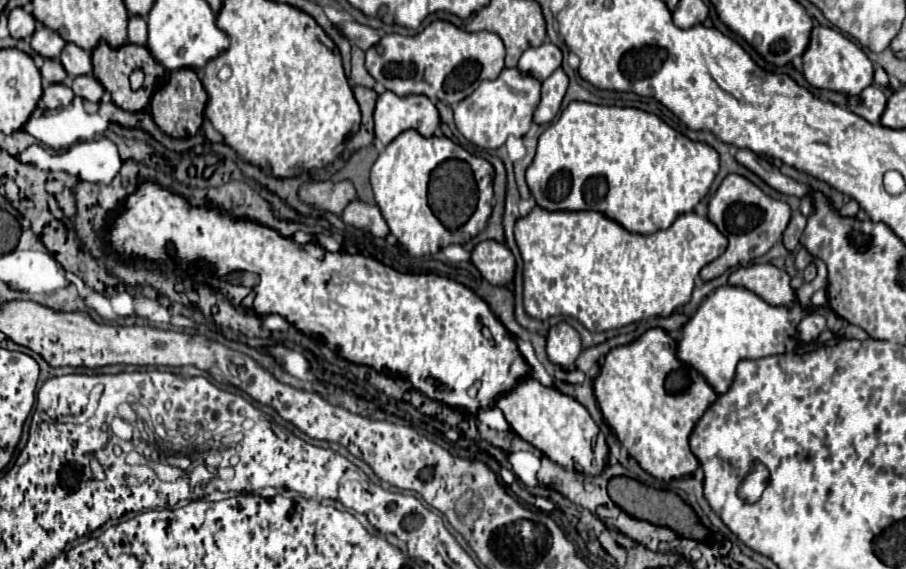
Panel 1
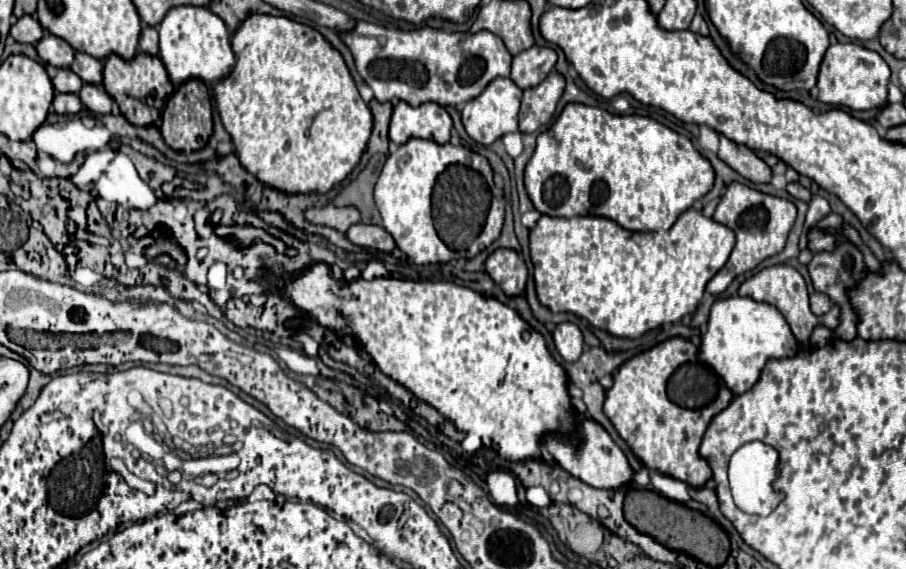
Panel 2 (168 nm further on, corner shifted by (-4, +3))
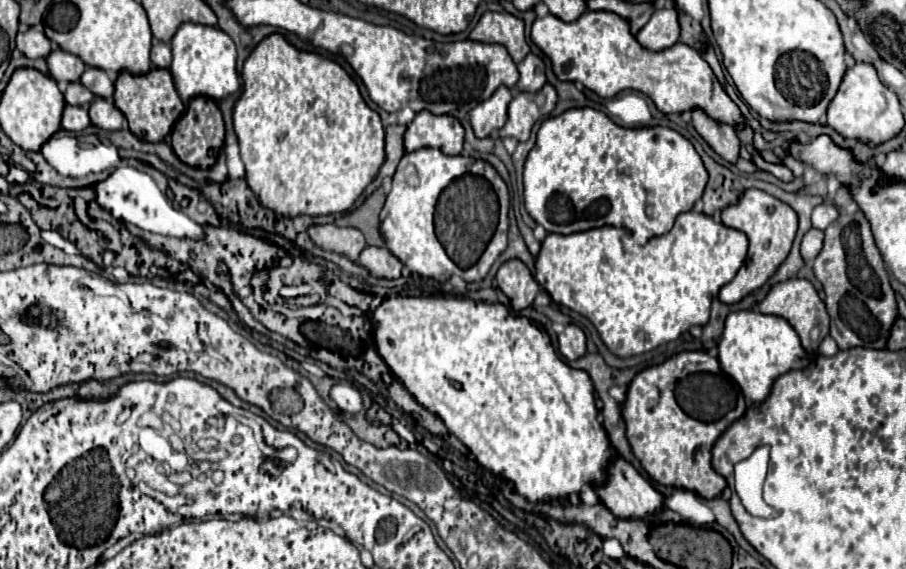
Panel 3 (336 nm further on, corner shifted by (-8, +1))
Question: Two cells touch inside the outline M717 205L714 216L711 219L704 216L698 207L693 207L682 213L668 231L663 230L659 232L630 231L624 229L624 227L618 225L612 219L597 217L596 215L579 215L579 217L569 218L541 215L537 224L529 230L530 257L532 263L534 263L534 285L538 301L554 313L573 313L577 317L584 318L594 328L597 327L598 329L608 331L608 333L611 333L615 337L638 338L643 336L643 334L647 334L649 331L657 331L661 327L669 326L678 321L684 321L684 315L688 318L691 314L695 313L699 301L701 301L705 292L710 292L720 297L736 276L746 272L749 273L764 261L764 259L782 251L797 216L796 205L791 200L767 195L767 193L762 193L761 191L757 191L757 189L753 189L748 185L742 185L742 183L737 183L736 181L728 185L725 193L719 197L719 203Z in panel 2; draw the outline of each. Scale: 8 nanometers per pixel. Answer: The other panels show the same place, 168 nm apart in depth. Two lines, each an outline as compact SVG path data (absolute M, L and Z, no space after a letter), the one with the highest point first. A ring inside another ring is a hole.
M734 181L728 185L725 193L719 197L713 219L728 229L734 231L735 244L726 264L708 281L705 292L717 297L728 288L736 276L755 269L764 259L778 254L785 247L785 243L796 219L796 205L789 199L767 195Z
M698 207L688 209L688 211L682 213L678 220L668 229L659 232L634 232L628 229L624 229L612 219L606 217L597 217L596 215L579 215L579 217L550 217L548 215L541 215L537 224L529 230L529 243L530 243L530 257L532 263L534 263L534 285L538 301L544 307L550 309L554 313L573 313L577 317L584 318L594 328L608 331L615 337L623 338L638 338L647 334L649 331L657 331L661 327L666 327L672 323L684 321L684 315L686 318L695 313L695 310L699 304L699 301L705 294L705 288L722 266L726 264L728 256L732 252L735 244L734 231L728 229L721 223L717 223L713 218L704 216Z

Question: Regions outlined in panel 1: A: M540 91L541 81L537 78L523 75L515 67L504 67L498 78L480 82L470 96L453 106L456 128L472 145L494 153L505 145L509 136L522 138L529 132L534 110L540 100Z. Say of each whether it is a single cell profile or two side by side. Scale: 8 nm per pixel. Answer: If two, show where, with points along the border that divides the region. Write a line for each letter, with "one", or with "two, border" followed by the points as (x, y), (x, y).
A: one

